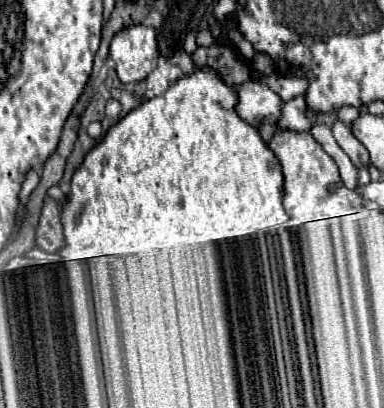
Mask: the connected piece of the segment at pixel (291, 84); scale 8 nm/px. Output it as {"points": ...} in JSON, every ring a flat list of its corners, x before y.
{"points":[[269,75,269,77,259,77,259,81,269,85,283,101,289,101,297,95,303,95,307,89,307,79,301,79,301,77,287,79,287,77,279,77,279,75]]}

